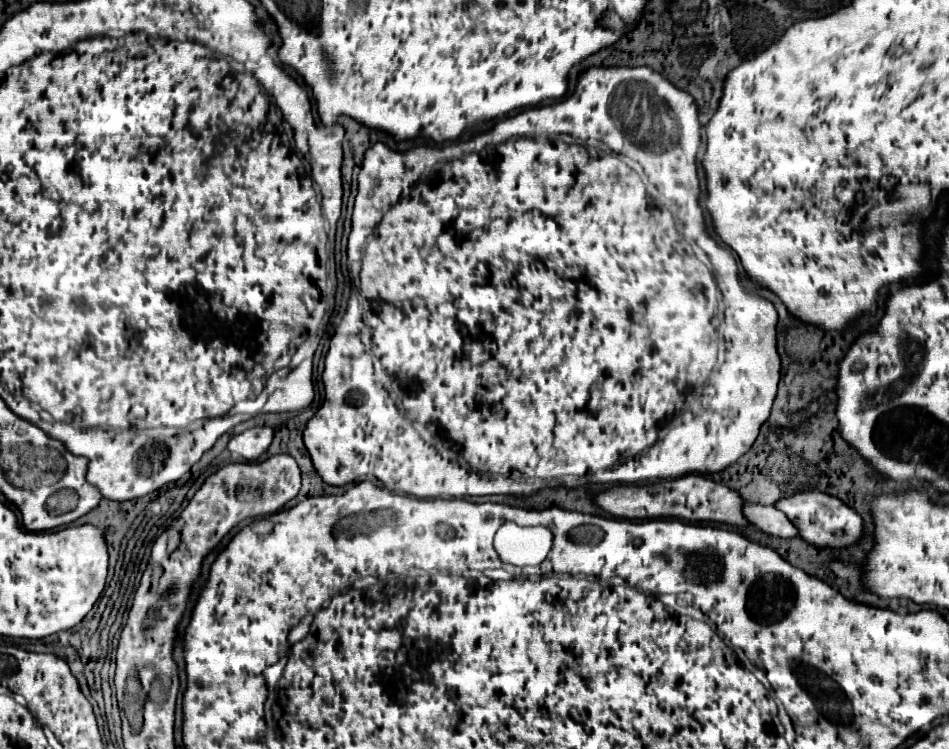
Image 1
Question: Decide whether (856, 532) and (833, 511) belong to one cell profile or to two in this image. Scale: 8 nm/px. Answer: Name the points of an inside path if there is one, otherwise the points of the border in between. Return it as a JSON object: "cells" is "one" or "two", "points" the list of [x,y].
{"cells":"one","points":[[852,520]]}

